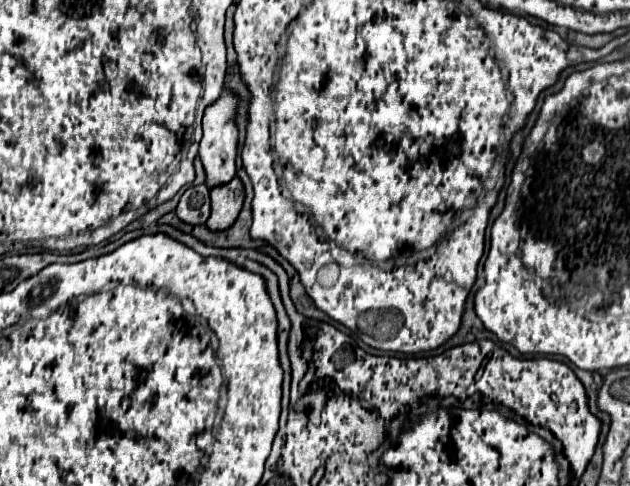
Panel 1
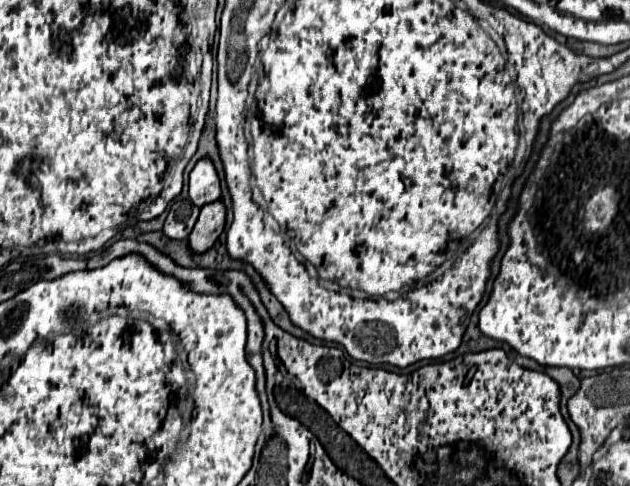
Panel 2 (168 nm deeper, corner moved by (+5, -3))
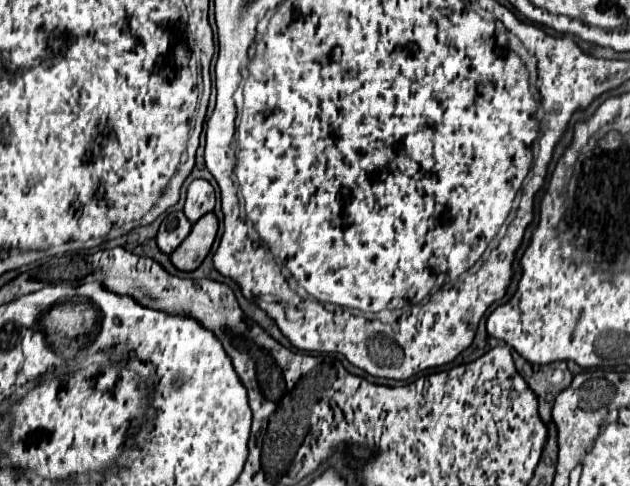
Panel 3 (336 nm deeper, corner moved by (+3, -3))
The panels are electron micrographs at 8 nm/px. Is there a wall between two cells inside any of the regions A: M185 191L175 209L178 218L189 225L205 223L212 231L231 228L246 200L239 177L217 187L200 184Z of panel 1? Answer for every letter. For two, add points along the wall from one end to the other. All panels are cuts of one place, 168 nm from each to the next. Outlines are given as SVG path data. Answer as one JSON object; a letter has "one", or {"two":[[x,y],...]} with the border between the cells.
{"A":{"two":[[211,187],[209,194],[210,212],[207,220],[204,222]]}}

